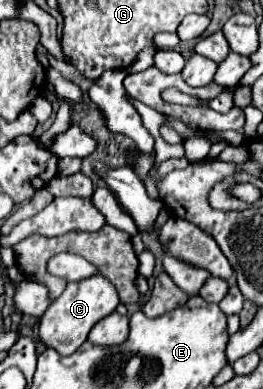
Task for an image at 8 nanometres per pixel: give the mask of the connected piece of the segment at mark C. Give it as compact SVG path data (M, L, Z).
M94 275L88 279L76 281L76 283L68 283L64 293L40 317L40 329L38 329L40 341L44 343L44 347L56 349L60 355L70 355L86 341L90 329L102 317L110 315L118 303L120 301L118 301L118 295L116 295L112 283L102 275Z

